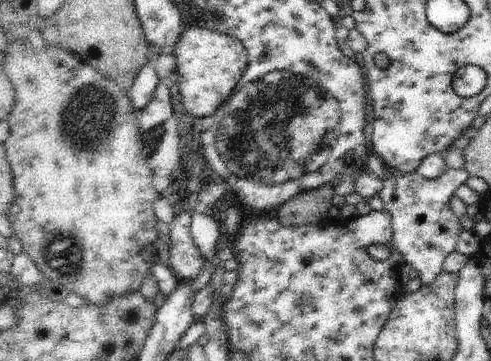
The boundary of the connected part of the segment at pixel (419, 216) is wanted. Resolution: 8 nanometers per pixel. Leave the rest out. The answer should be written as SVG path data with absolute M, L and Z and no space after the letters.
M447 169L442 175L436 179L426 179L417 172L406 173L400 177L392 177L385 182L385 190L381 193L386 210L393 214L393 226L395 228L395 236L393 244L370 244L368 252L372 254L372 258L378 261L386 261L393 256L393 251L399 251L406 260L406 263L413 269L414 275L418 275L422 285L430 285L434 278L440 275L442 264L446 260L446 256L450 252L456 250L456 242L458 236L462 232L460 226L460 218L456 218L452 214L452 210L448 210L448 200L454 196L454 192L458 192L462 188L462 184L468 179L469 173L462 169Z

